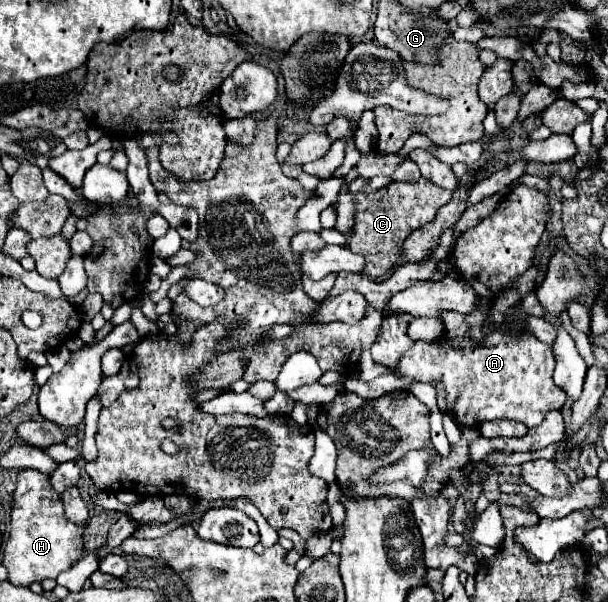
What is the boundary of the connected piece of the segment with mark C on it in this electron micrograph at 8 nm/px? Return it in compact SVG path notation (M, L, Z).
M420 177L414 183L392 181L390 185L378 189L376 193L358 191L358 193L350 193L350 197L354 203L354 217L356 217L354 235L350 239L350 251L364 255L366 259L362 271L364 275L372 279L380 279L396 265L396 259L400 255L400 243L404 243L404 239L412 231L430 223L436 217L438 209L452 199L452 191L442 189L432 181Z

